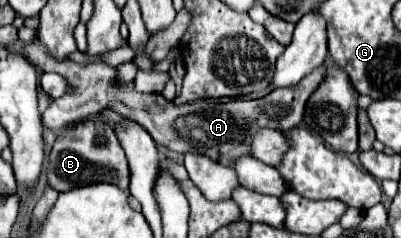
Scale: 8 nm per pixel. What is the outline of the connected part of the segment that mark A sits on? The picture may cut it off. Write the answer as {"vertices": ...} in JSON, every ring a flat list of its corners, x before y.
{"vertices":[[38,40,26,48,26,54,44,72,62,74,68,80,68,84,76,88,74,94,62,96,46,108,46,112,42,114,44,128,60,130,72,122,80,122,88,116,100,114,106,108,112,108,120,116,140,122,150,132,150,136,154,138,158,146,164,146,180,154,196,152,196,154,212,158,214,162,222,166,234,166,238,158,250,156,252,134,256,134,260,128,274,128,284,132,296,128,302,122,306,100,310,98,312,90,316,90,318,82,324,80,324,66,318,66,308,76,304,76,304,80,300,80,300,84,296,84,294,88,276,88,268,96,258,100,232,100,226,104,196,100,192,104,188,102,174,104,174,102,168,102,162,94,136,92,134,82,118,84,118,78,116,78,118,70,108,64,78,64,72,60,56,62,54,58,50,58,50,54,44,50,44,46]]}

